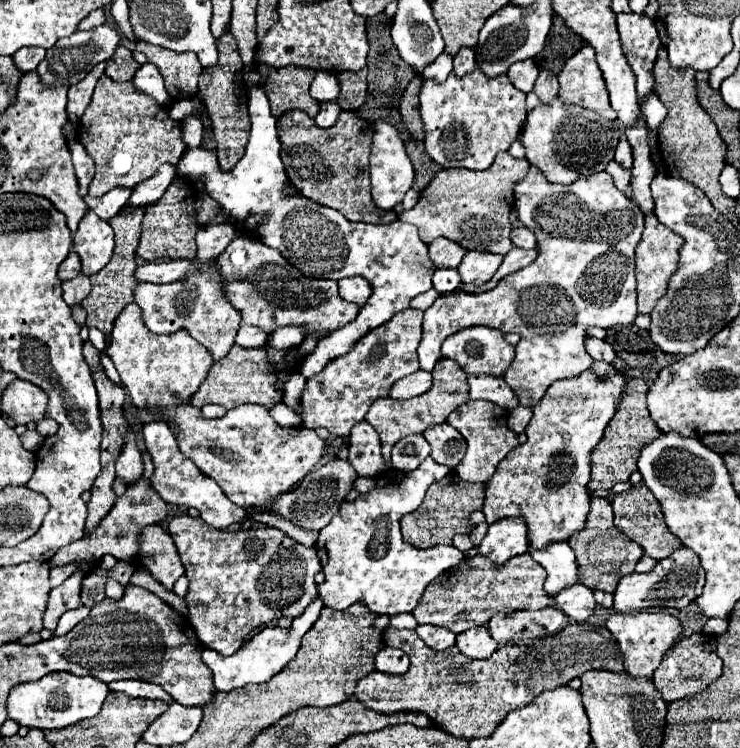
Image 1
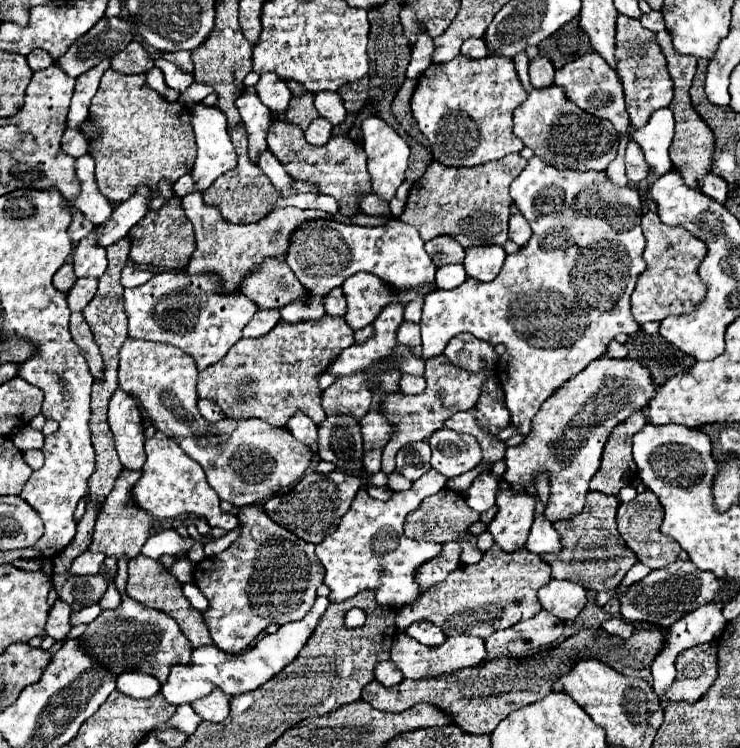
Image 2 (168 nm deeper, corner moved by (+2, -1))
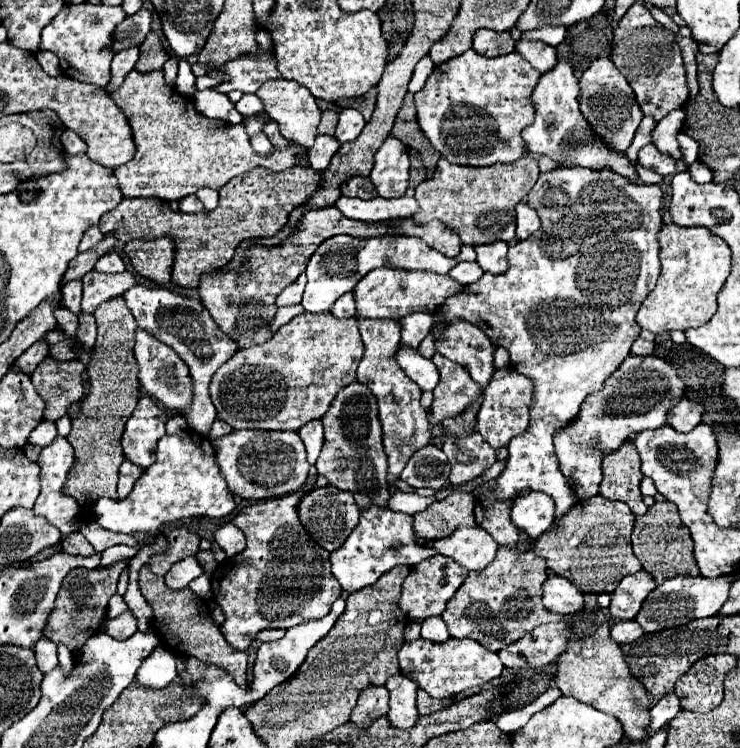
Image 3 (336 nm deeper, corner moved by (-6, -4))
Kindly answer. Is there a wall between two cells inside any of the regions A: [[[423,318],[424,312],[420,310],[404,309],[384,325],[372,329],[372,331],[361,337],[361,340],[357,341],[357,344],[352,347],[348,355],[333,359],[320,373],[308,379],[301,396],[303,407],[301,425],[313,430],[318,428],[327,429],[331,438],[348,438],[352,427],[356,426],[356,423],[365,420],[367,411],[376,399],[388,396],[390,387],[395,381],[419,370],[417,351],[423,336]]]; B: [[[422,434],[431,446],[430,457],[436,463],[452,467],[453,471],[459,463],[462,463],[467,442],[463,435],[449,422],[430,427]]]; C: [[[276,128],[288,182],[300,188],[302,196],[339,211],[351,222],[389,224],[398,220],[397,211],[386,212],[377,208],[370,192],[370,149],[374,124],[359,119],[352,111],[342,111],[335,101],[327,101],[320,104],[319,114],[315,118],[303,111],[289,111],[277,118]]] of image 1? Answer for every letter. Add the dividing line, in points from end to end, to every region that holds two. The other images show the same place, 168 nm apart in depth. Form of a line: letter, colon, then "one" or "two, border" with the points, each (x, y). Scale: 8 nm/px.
A: one
B: one
C: two, border (341, 110), (335, 124), (327, 128), (318, 126), (314, 122), (314, 118)

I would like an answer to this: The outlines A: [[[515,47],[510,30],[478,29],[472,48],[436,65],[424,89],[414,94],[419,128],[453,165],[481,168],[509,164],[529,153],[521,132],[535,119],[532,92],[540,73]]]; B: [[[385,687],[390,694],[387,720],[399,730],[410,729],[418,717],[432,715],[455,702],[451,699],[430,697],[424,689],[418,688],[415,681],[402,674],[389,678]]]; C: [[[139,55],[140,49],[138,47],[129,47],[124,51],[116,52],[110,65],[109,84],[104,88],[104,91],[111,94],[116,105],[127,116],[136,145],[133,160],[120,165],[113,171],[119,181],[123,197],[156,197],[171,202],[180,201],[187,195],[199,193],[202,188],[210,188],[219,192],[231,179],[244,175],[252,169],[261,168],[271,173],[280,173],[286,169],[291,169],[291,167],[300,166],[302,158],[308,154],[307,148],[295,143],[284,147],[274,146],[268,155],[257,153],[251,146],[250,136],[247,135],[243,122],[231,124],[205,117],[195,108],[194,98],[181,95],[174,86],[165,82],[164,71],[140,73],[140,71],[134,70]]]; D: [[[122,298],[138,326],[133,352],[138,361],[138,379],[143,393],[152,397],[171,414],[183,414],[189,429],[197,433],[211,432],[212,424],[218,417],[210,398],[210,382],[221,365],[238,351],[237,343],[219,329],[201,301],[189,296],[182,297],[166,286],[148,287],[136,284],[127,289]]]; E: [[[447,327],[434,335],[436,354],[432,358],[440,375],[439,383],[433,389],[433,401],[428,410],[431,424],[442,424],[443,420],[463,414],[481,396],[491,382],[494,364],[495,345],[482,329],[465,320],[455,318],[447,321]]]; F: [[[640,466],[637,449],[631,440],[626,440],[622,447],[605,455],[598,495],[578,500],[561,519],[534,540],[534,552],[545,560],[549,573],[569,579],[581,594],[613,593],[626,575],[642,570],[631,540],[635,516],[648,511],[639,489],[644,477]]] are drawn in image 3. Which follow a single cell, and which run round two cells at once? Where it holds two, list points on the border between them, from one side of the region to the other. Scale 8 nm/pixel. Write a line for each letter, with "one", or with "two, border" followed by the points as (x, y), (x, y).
A: two, border (472, 48), (480, 54), (490, 57), (501, 56), (516, 50)
B: two, border (418, 688), (415, 695), (415, 704), (420, 715)
C: two, border (133, 70), (126, 76), (121, 85), (110, 93)
D: two, border (138, 328), (143, 328), (166, 344), (186, 365), (190, 377), (191, 400), (180, 412)
E: two, border (436, 354), (442, 354), (462, 364), (482, 390)
F: two, border (598, 494), (609, 499), (622, 500), (635, 515)

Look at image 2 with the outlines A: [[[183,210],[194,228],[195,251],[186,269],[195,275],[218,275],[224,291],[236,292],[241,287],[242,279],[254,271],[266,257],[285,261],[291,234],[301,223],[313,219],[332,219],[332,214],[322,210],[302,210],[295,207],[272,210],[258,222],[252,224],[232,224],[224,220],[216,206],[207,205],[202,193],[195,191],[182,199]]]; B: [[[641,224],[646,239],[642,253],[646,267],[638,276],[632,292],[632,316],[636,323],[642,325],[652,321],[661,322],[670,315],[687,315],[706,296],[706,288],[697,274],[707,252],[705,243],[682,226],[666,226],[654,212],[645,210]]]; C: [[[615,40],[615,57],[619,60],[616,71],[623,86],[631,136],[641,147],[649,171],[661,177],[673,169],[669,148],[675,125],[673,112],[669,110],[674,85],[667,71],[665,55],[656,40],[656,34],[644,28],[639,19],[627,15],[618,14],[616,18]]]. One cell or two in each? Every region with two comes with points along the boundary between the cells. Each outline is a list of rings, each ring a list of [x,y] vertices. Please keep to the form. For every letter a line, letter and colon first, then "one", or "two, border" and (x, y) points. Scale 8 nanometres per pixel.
A: one
B: one
C: two, border (668, 107), (665, 106), (657, 109), (644, 125), (631, 132)

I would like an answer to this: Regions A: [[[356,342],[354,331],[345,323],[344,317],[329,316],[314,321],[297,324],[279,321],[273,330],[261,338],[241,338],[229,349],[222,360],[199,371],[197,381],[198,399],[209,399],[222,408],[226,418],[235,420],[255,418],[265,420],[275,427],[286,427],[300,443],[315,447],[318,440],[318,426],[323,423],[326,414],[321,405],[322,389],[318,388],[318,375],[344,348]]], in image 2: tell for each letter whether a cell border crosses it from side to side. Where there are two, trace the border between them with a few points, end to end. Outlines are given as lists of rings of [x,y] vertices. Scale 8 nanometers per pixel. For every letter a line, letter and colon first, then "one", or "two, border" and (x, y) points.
A: two, border (286, 426), (286, 422), (298, 410), (302, 410), (317, 426)

